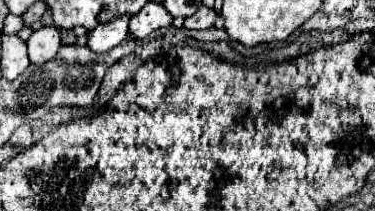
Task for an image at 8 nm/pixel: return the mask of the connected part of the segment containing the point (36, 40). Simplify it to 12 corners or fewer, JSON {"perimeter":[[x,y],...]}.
{"perimeter":[[43,27],[29,37],[31,63],[43,65],[61,47],[61,31]]}

